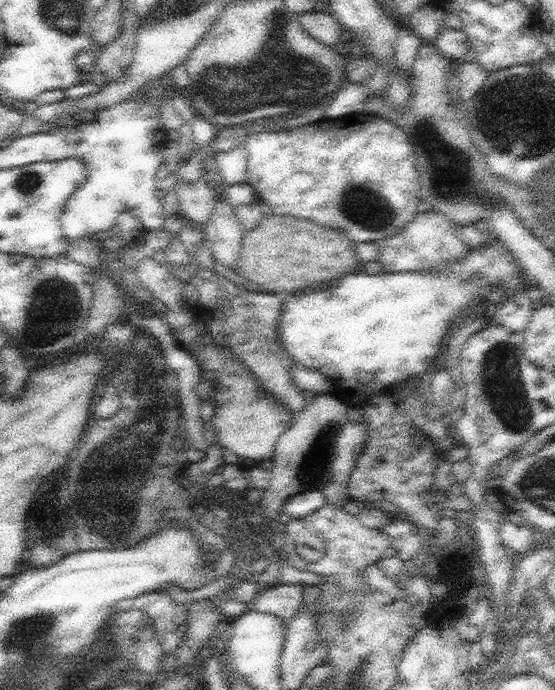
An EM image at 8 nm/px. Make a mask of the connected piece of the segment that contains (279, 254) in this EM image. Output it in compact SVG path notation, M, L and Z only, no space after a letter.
M274 213L271 216L265 215L256 229L245 234L239 263L234 272L254 284L260 284L268 292L280 292L280 290L296 292L296 290L304 290L308 286L320 288L320 284L322 284L322 288L334 286L334 284L338 284L338 280L342 280L342 276L358 273L360 266L366 265L358 256L357 242L344 236L344 232L324 228L320 224L314 224L313 220L304 220L290 215L280 216Z

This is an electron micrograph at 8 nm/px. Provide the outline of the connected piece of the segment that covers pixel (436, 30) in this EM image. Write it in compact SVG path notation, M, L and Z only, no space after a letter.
M432 6L417 9L405 23L410 23L410 28L420 35L423 44L437 41L438 35L448 28L446 12L436 10Z

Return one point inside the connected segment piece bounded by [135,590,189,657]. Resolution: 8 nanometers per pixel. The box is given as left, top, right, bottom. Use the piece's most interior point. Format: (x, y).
(169, 618)

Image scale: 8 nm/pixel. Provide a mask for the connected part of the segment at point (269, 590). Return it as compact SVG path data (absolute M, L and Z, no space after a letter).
M282 584L263 588L252 608L261 613L281 616L288 626L303 606L305 587L302 584Z

